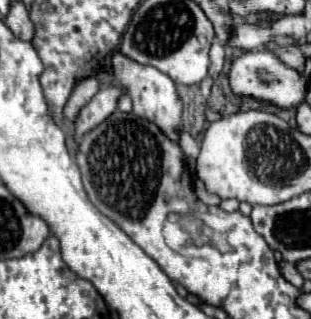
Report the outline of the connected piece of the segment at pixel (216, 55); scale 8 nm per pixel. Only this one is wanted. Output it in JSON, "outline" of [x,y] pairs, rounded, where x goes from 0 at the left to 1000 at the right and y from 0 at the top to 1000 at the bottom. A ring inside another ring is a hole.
{"outline":[[[685,132],[678,144],[678,207],[672,207],[672,238],[698,245],[717,219],[723,201],[723,150],[711,132]]]}

